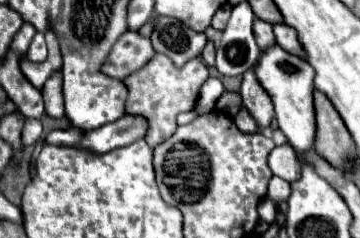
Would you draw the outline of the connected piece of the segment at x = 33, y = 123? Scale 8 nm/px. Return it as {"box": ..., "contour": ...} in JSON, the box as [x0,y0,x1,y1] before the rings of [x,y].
{"box":[23,120,41,146],"contour":[[[25,120],[25,128],[23,128],[23,144],[31,146],[37,140],[41,140],[41,122],[39,120]]]}

